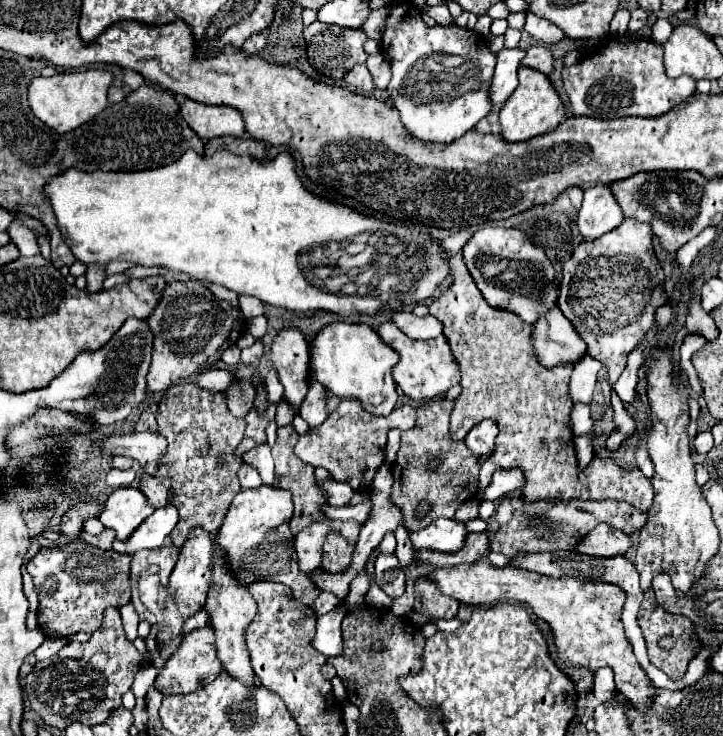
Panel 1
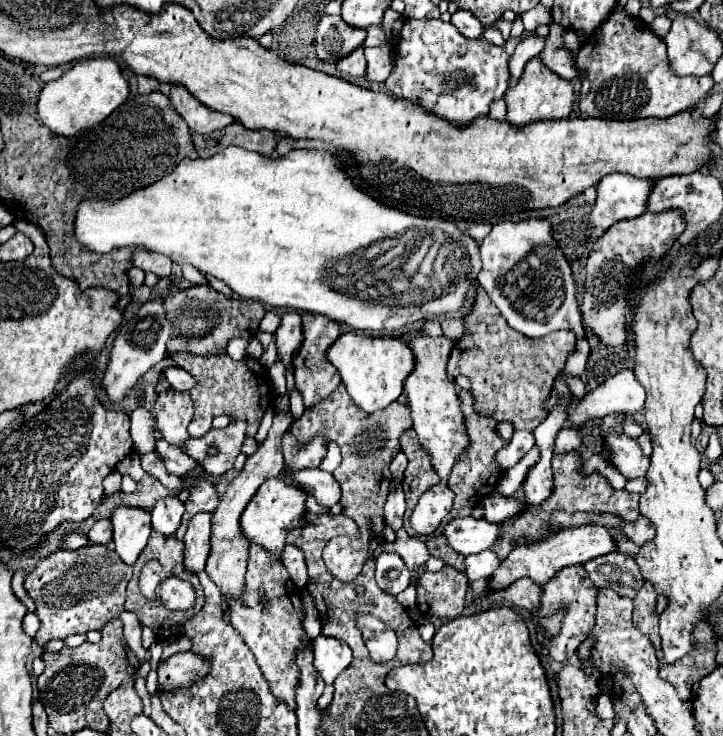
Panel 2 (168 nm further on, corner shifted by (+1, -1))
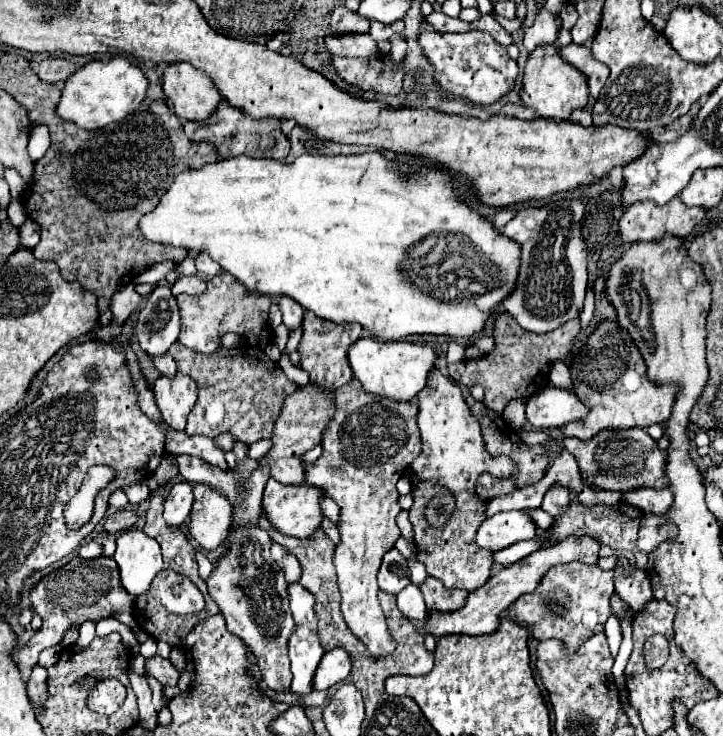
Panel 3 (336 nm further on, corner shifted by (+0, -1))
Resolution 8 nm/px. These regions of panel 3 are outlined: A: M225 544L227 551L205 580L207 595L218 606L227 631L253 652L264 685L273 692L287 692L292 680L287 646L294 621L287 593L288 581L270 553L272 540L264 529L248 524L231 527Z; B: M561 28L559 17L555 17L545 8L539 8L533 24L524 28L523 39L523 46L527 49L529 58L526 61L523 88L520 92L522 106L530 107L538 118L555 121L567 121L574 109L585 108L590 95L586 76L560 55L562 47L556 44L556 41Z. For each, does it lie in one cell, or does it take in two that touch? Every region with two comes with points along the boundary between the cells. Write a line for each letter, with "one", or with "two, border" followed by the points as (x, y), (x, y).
A: one
B: two, border (555, 43), (540, 44), (530, 54)

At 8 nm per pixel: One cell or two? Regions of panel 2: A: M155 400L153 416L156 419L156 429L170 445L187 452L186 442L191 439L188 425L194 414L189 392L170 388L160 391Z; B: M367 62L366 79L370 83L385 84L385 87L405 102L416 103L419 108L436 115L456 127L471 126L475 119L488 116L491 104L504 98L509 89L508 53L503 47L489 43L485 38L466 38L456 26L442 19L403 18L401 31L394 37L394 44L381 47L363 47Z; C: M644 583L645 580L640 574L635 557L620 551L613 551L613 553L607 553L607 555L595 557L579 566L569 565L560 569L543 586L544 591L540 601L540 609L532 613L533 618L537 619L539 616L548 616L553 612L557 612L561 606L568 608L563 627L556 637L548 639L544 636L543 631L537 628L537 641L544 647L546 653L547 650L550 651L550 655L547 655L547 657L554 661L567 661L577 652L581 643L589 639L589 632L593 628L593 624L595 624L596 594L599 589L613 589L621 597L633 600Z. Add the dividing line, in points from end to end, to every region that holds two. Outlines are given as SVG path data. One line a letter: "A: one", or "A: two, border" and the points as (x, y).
A: one
B: two, border (392, 45), (394, 62), (391, 72), (384, 81), (385, 83)
C: two, border (579, 566), (585, 572), (587, 579), (598, 589)

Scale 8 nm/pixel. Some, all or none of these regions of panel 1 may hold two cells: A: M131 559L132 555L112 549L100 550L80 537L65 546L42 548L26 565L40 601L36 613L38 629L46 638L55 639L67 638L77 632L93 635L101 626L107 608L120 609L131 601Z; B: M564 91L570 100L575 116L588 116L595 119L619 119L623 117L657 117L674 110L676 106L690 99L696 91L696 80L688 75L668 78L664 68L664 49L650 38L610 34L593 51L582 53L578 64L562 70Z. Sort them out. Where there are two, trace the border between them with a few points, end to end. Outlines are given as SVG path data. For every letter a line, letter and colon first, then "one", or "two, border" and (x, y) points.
A: one
B: one

